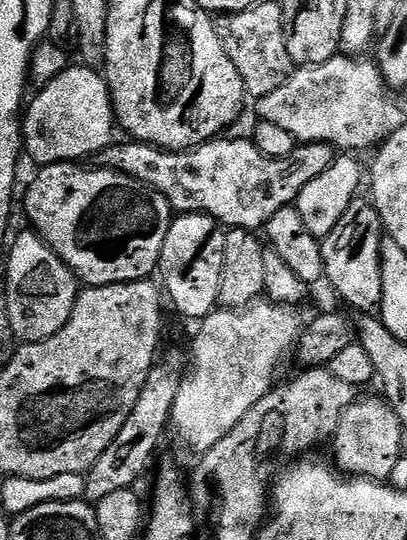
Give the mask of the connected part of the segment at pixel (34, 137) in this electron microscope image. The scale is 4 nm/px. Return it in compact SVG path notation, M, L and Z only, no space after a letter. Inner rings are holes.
M69 66L57 74L57 78L42 85L26 105L21 120L23 147L26 155L36 160L36 165L83 162L86 156L98 157L113 143L111 135L117 132L117 121L107 81L96 69L78 67Z

